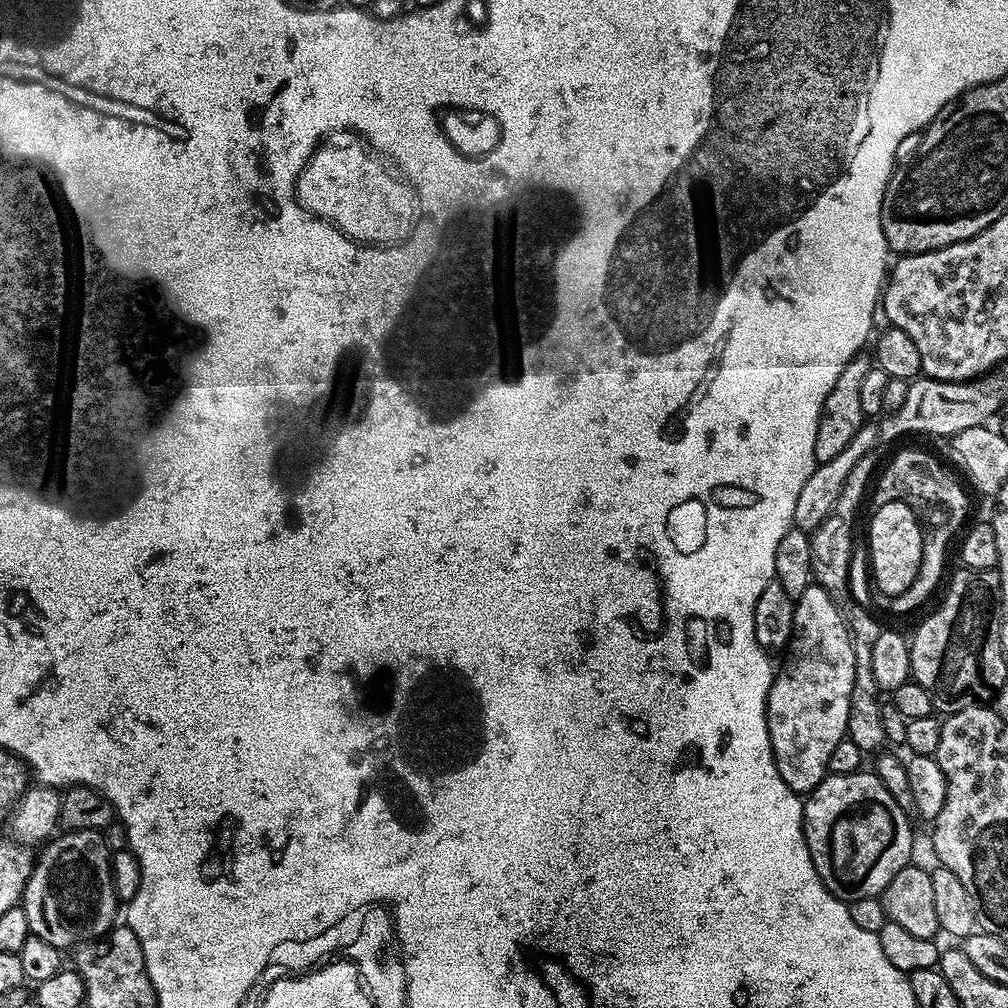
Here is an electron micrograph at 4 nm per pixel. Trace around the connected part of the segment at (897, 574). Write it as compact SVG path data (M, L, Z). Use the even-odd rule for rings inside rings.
M892 499L881 508L871 513L872 521L868 524L868 556L872 559L872 580L884 598L902 594L918 578L922 566L924 549L924 529L916 512L906 502Z

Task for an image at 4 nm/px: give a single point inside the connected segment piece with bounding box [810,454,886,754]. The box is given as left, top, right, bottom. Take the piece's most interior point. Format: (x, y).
(831, 543)

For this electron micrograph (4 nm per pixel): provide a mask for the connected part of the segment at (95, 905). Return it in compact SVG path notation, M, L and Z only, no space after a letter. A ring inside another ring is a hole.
M68 830L63 834L65 836L57 835L46 844L50 851L60 852L49 880L47 858L35 857L32 873L24 887L22 907L26 910L26 922L30 922L31 935L50 942L55 948L72 950L77 944L99 940L112 931L117 923L118 901L112 881L112 853L103 835L90 830Z

